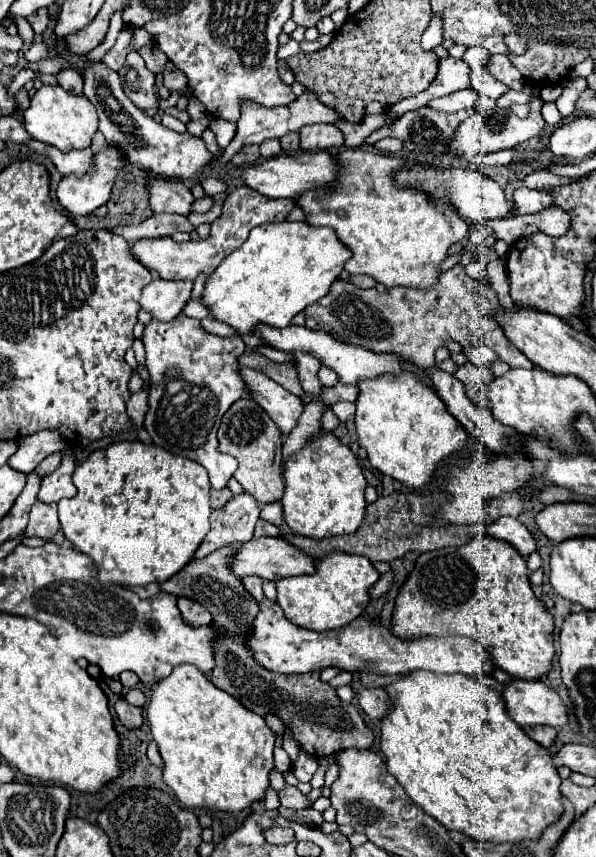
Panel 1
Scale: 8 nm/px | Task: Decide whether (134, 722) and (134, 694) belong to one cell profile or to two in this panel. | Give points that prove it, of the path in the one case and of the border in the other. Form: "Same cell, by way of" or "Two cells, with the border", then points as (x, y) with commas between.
Two cells, with the border (123, 698), (129, 705), (144, 708)

